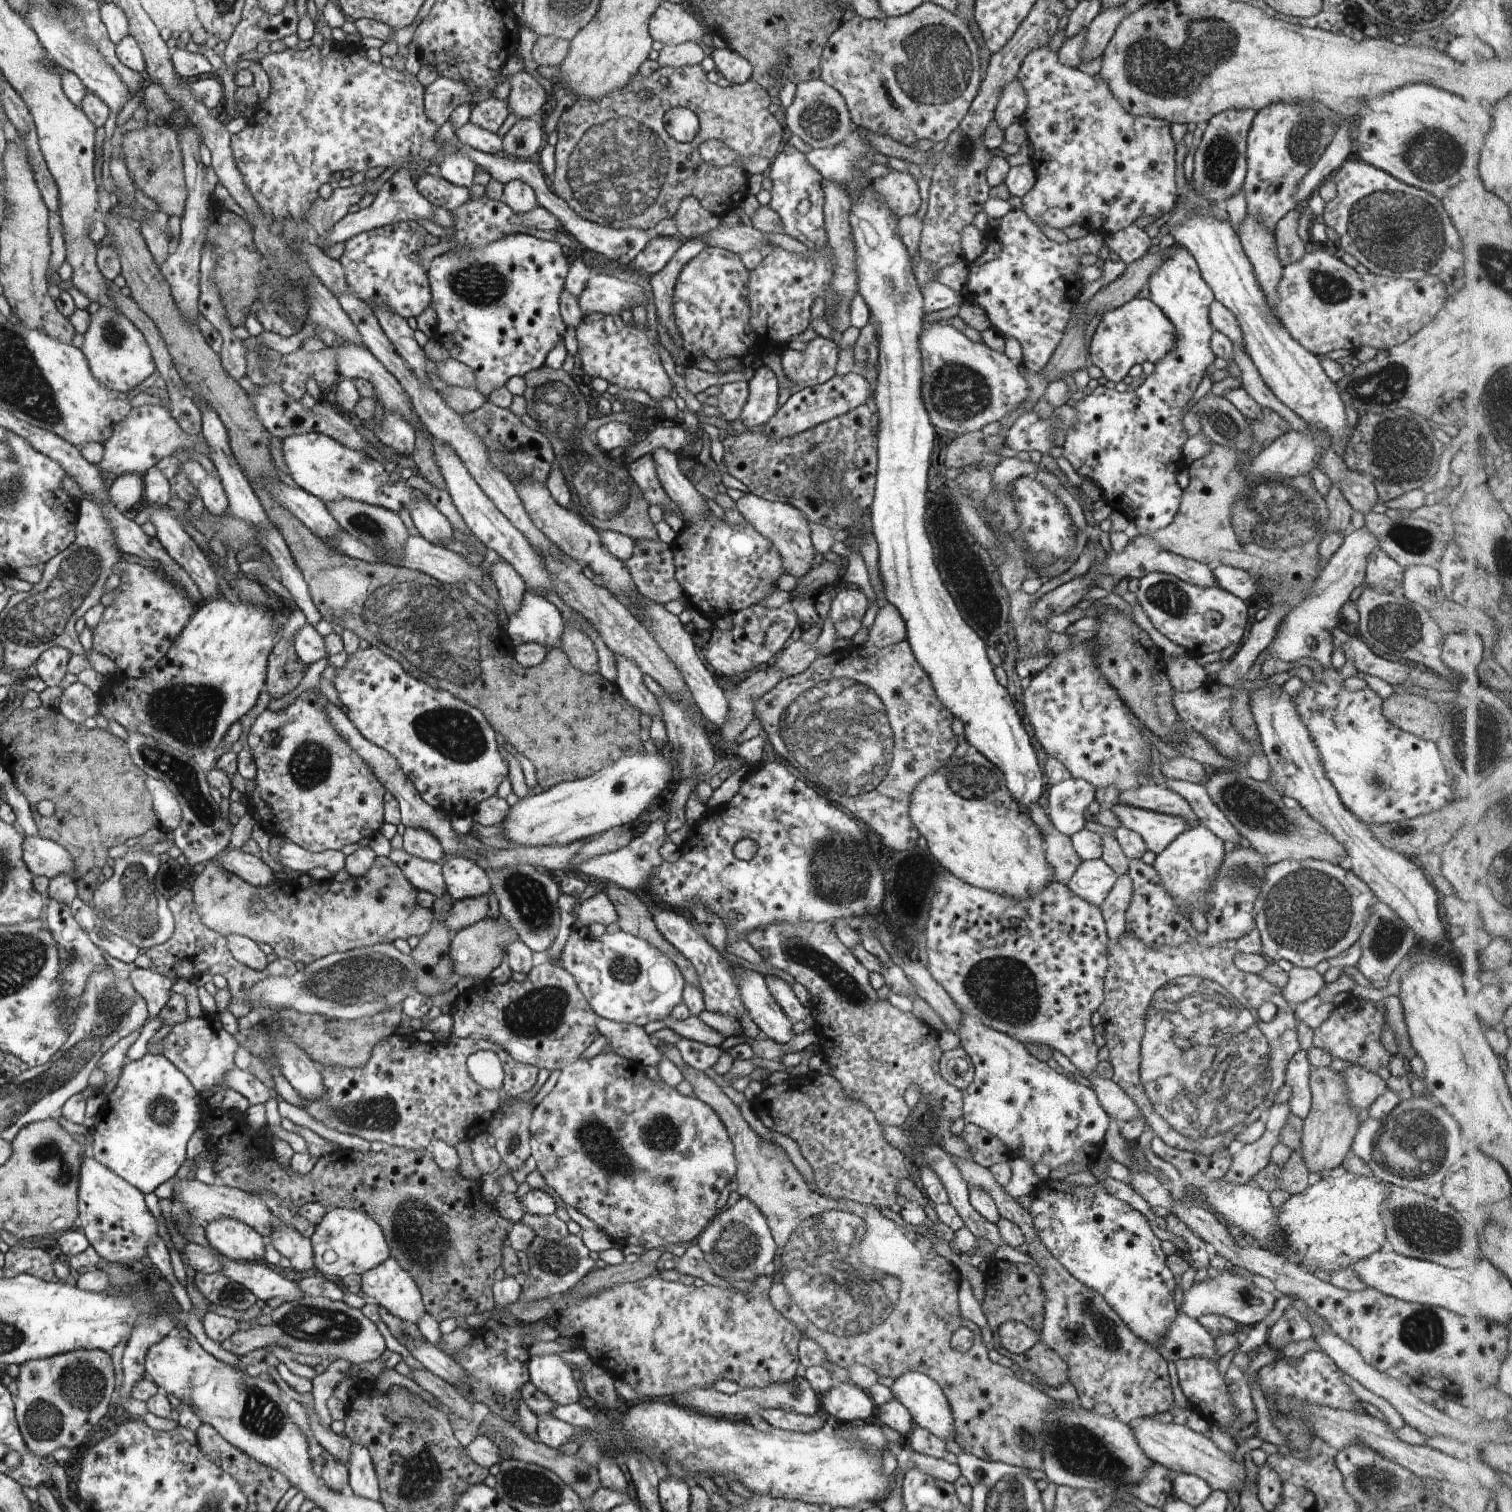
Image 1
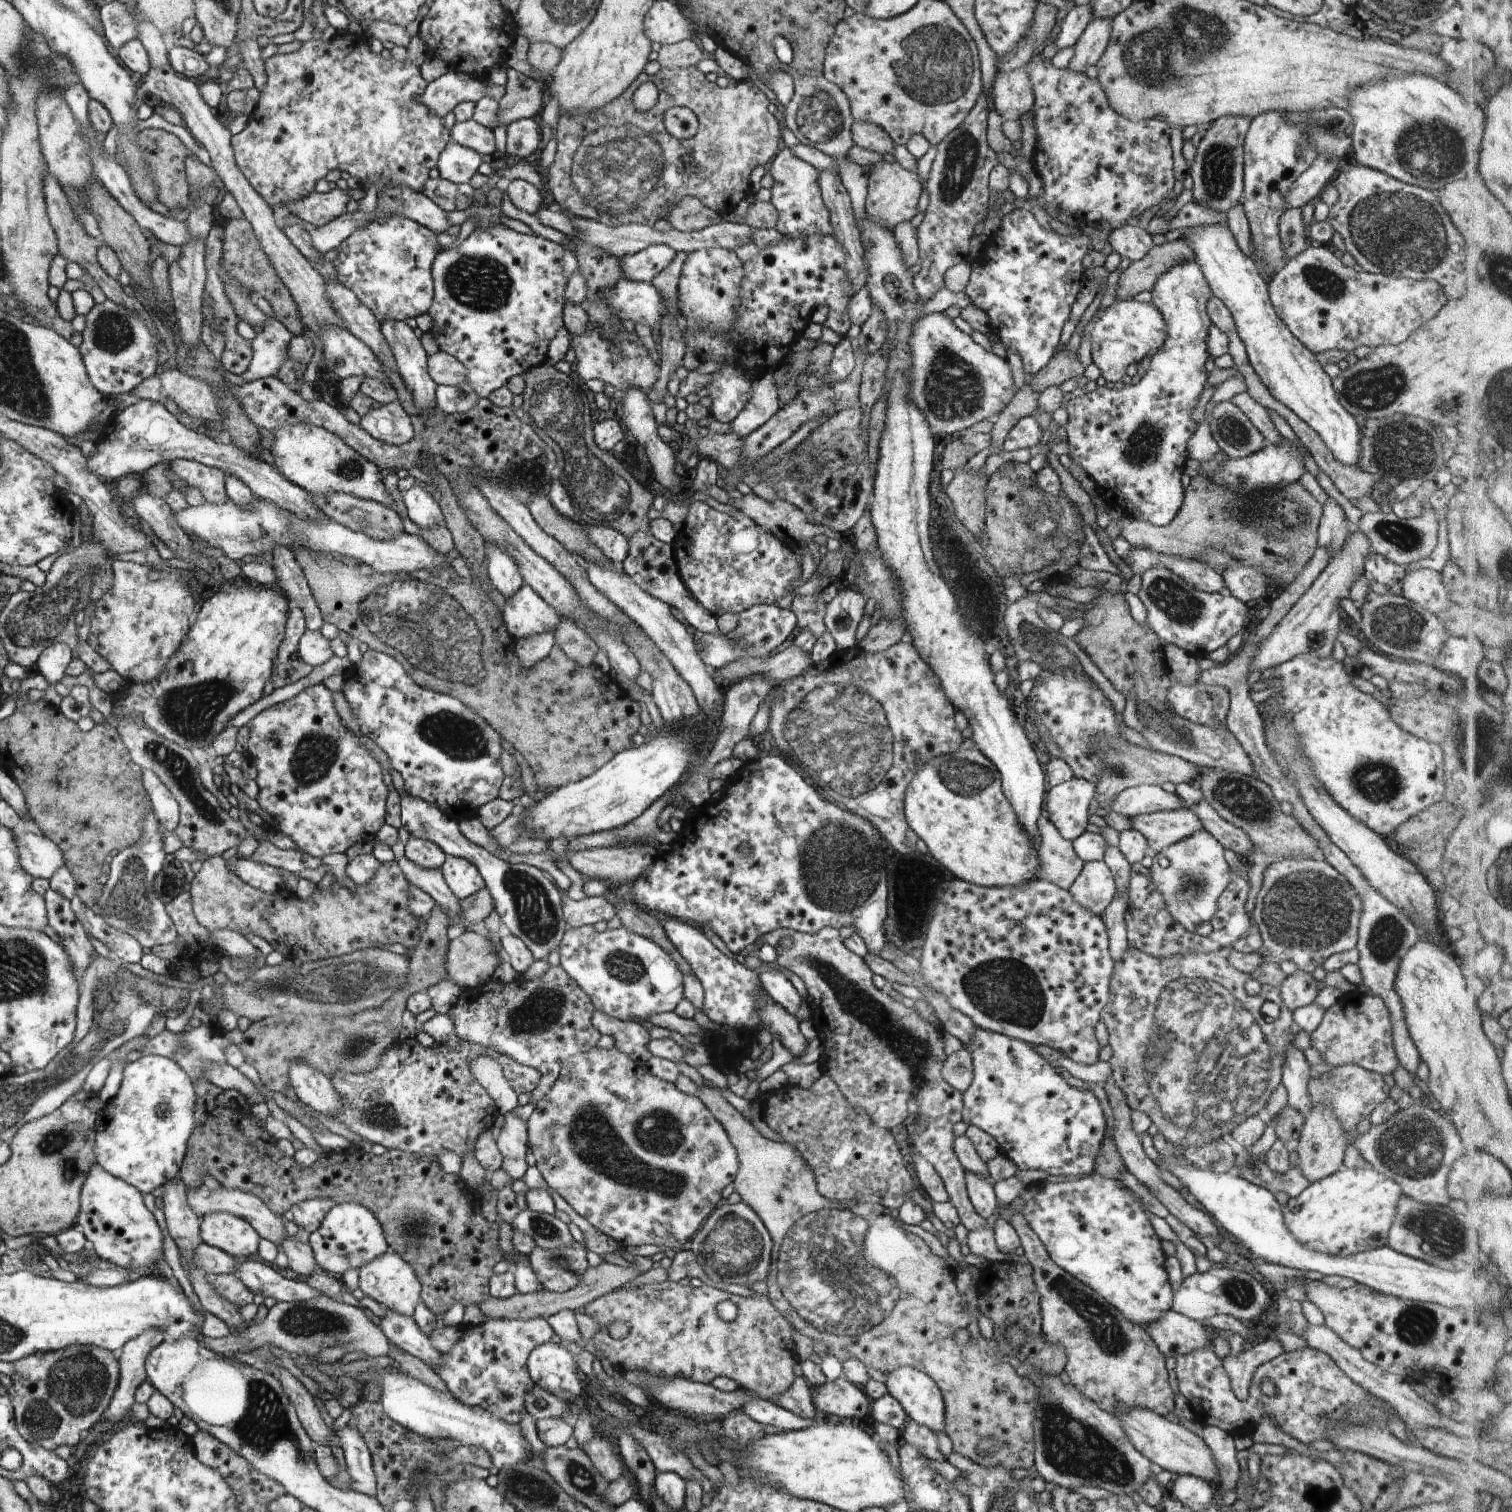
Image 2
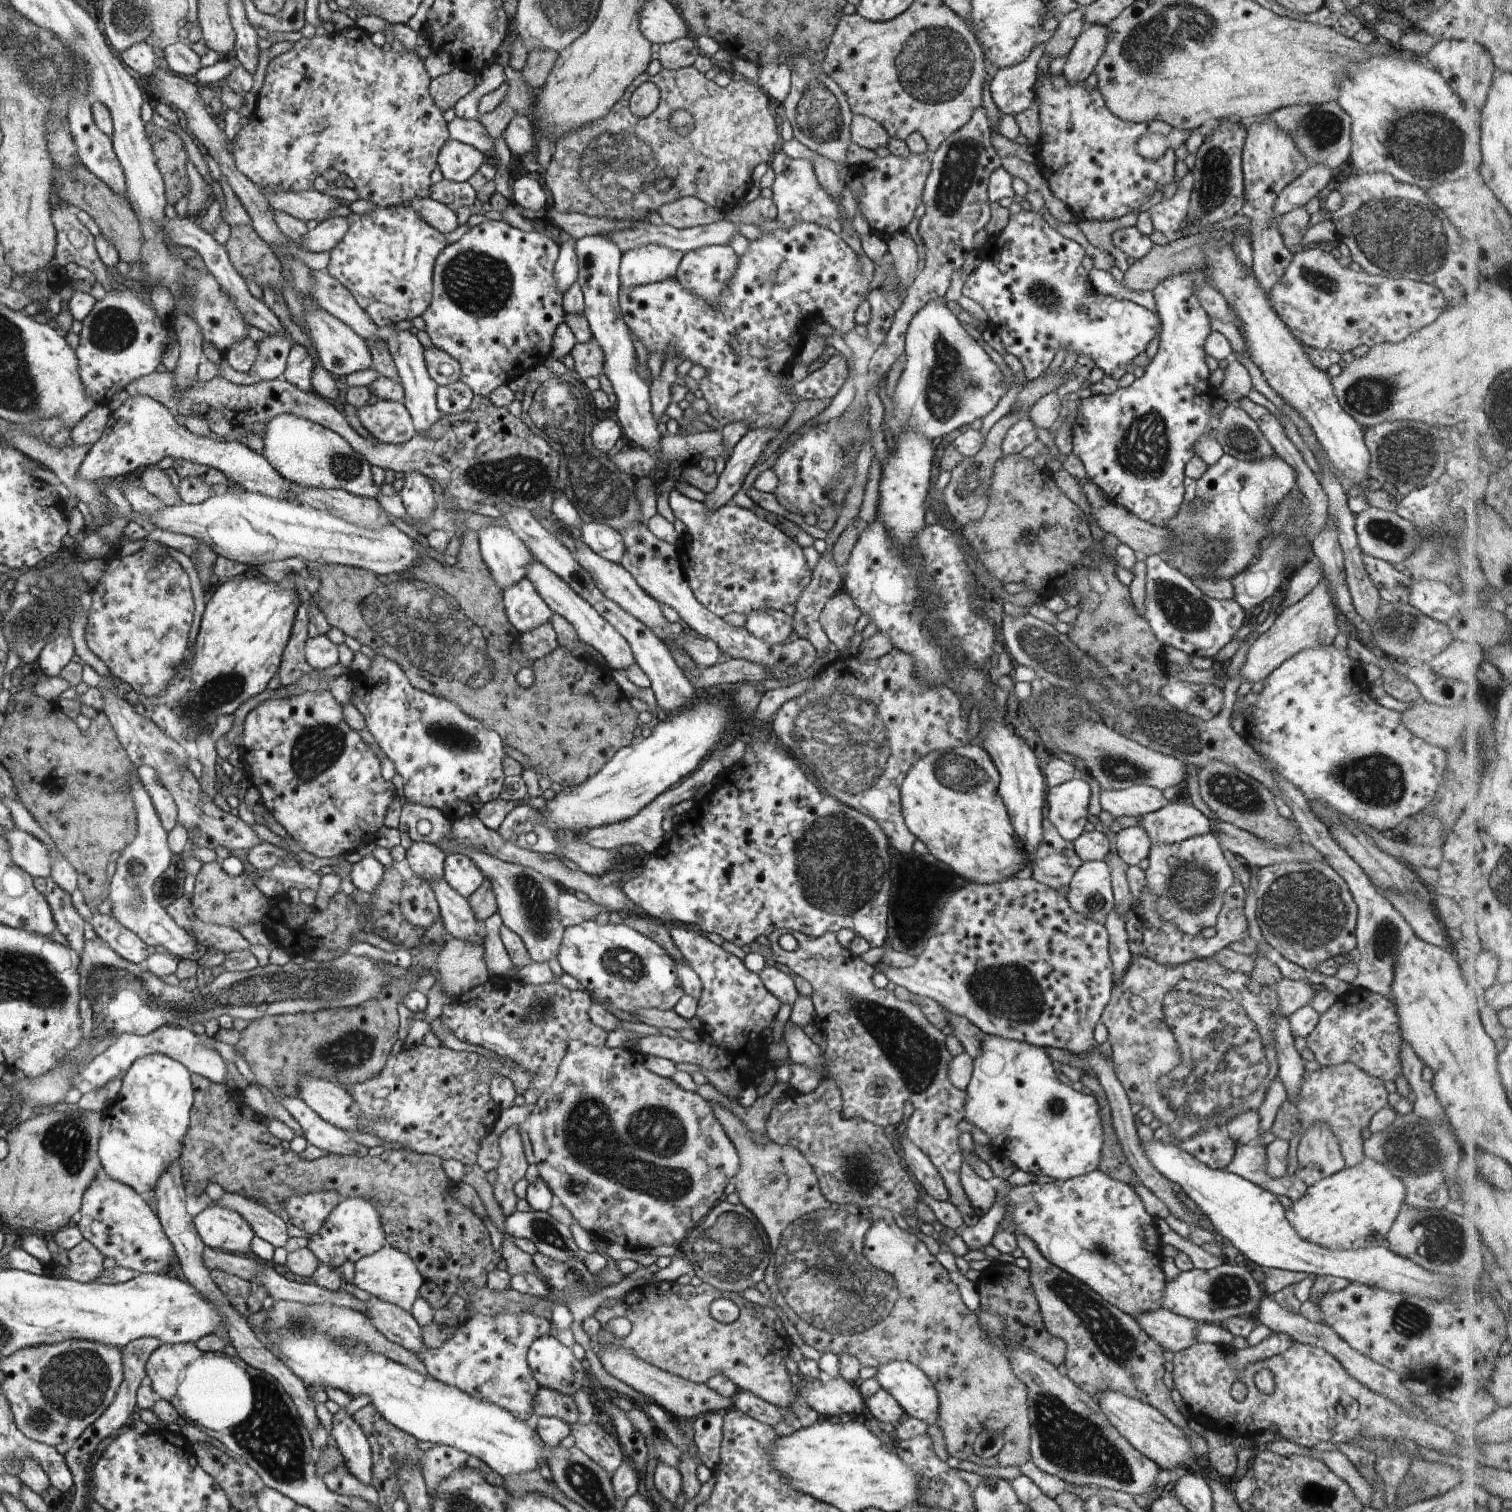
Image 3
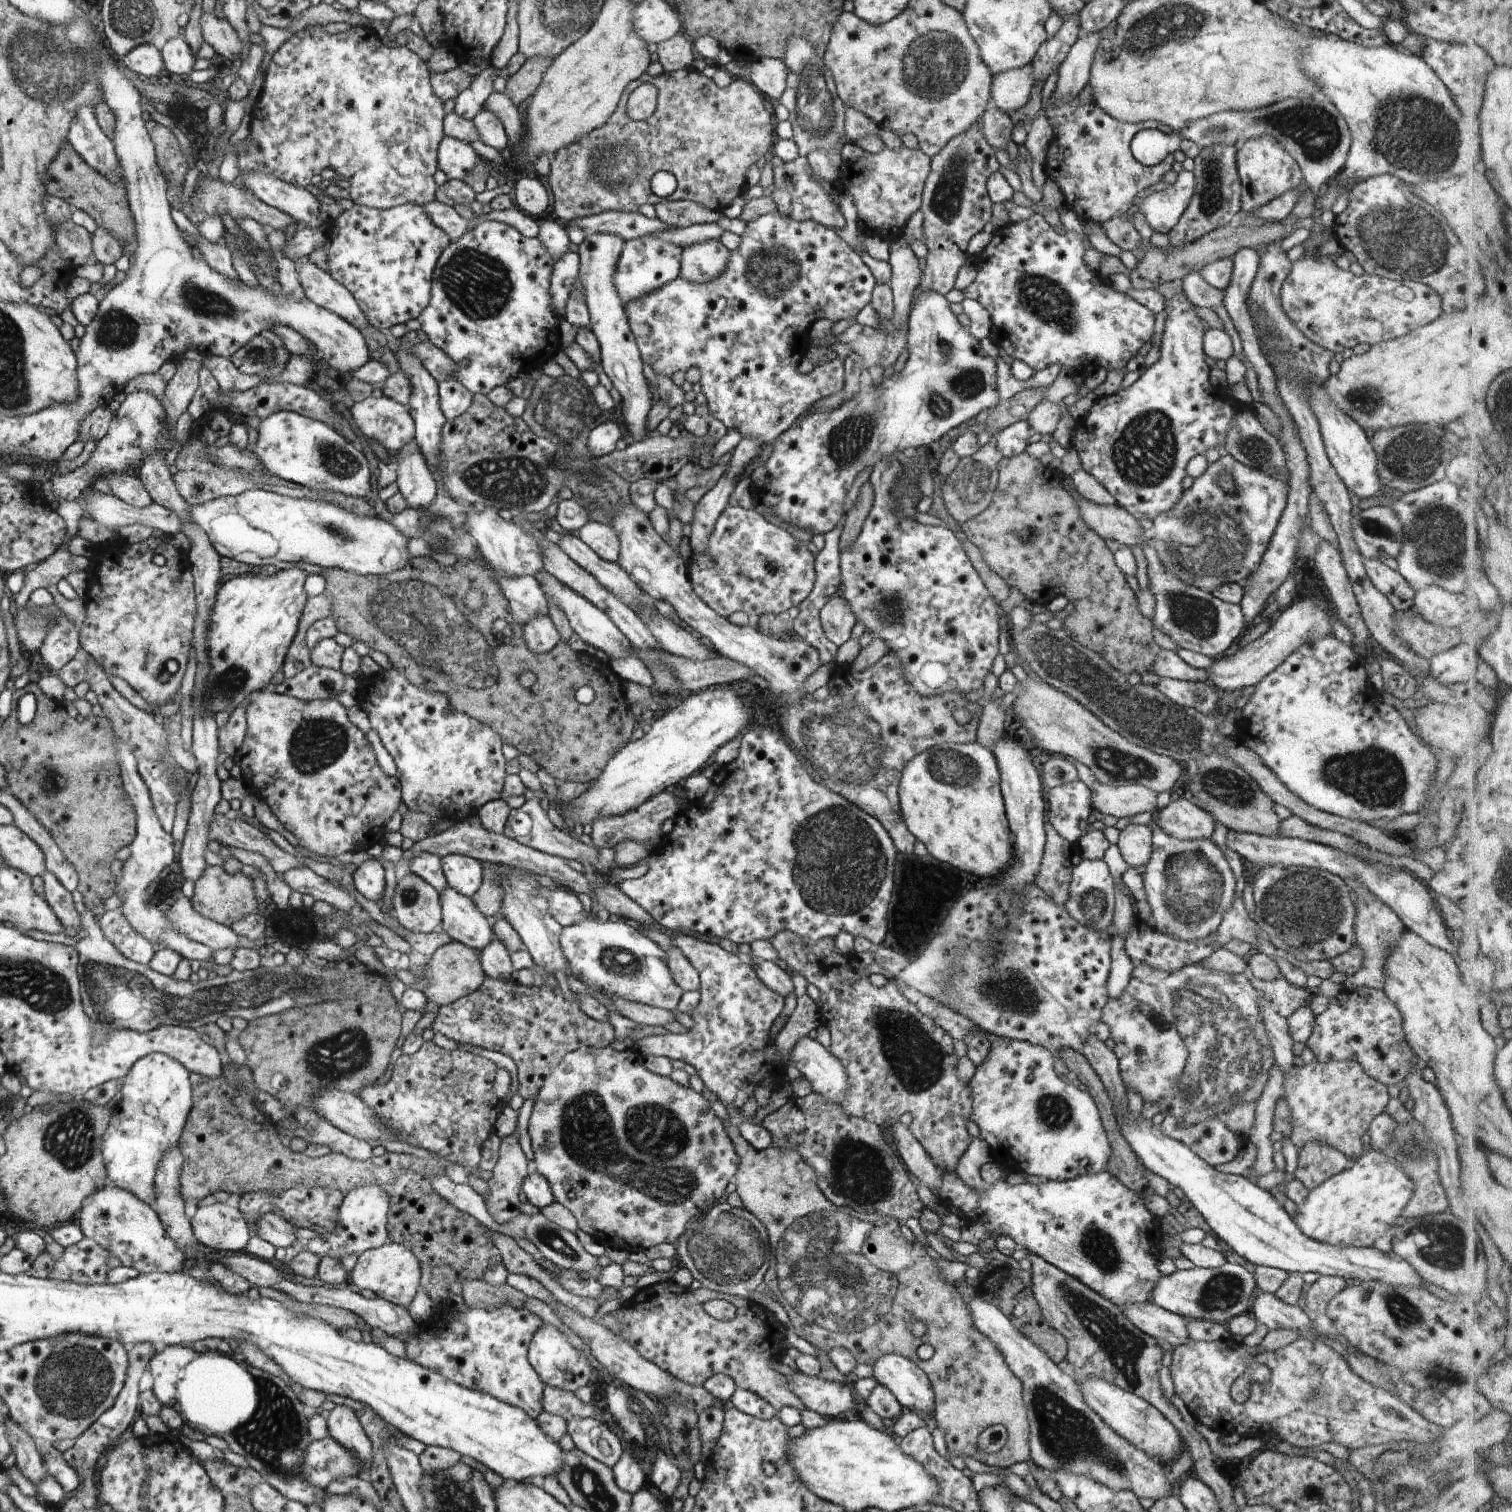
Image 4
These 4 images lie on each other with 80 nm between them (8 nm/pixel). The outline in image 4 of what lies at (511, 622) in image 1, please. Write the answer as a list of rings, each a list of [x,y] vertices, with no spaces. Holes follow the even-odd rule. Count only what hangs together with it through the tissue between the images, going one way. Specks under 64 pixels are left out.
[[[493,570],[504,596],[509,600],[509,608],[514,620],[520,626],[526,626],[536,617],[549,614],[548,598],[540,583],[533,575],[521,577],[502,577]]]

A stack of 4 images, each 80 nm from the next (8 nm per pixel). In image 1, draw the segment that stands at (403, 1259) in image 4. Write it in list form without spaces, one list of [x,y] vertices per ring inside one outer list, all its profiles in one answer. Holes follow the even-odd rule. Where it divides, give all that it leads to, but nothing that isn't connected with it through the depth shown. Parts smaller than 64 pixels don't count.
[[[389,1257],[379,1266],[374,1266],[368,1272],[364,1272],[361,1275],[361,1290],[368,1295],[370,1300],[374,1300],[377,1305],[402,1321],[416,1323],[424,1317],[424,1313],[427,1313],[418,1284],[408,1272],[404,1272],[404,1268],[394,1258]]]

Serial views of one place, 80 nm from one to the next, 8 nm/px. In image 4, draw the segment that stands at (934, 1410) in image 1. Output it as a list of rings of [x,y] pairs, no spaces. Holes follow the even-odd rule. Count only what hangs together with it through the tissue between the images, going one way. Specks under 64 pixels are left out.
[[[892,1353],[880,1357],[872,1368],[878,1384],[891,1390],[905,1411],[922,1416],[935,1410],[933,1386],[916,1363]]]

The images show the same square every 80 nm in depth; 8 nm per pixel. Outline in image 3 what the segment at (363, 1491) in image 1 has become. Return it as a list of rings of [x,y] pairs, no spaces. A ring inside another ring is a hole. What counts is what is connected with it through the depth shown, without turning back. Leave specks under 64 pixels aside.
[[[344,1407],[333,1416],[332,1426],[331,1435],[345,1458],[346,1470],[362,1484],[371,1484],[373,1479],[371,1448],[361,1426],[352,1415],[346,1413]]]

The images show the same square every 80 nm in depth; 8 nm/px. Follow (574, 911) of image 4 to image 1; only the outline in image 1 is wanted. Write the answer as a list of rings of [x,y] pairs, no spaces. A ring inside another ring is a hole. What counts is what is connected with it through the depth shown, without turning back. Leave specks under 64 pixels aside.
[[[600,890],[597,895],[580,902],[576,906],[574,926],[577,925],[577,928],[581,928],[589,927],[593,923],[600,923],[607,927],[614,922],[618,923],[618,920],[614,904],[610,902],[604,891]]]

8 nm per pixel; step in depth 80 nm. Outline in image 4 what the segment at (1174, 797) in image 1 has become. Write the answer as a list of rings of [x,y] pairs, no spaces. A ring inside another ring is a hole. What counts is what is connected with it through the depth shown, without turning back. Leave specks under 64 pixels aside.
[[[1098,780],[1092,786],[1092,804],[1102,814],[1111,814],[1116,818],[1131,818],[1140,812],[1154,813],[1158,810],[1158,793],[1144,785],[1126,785],[1115,787],[1102,784]]]

